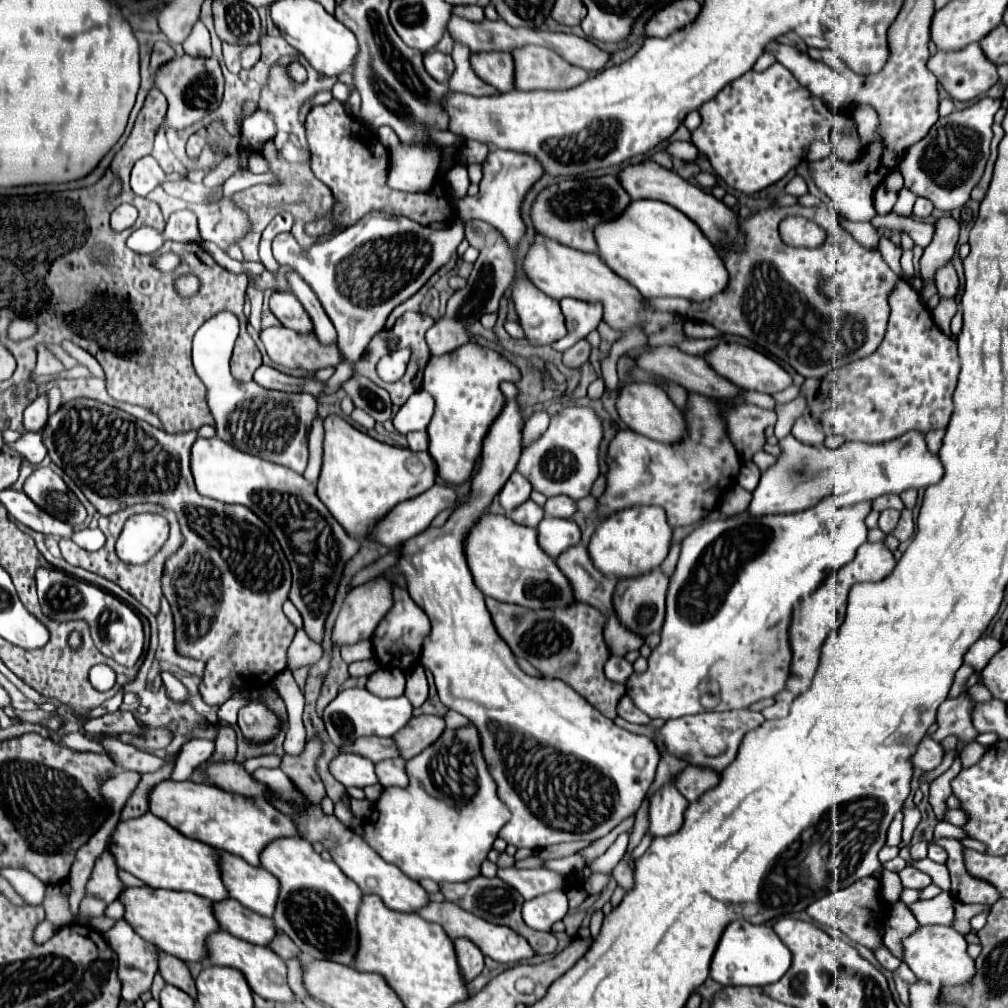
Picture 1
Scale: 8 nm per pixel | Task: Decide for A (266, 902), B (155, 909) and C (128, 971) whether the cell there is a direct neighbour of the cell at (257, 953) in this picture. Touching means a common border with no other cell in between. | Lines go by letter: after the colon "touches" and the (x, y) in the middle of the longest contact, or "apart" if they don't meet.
A: apart
B: touches (208, 945)
C: apart

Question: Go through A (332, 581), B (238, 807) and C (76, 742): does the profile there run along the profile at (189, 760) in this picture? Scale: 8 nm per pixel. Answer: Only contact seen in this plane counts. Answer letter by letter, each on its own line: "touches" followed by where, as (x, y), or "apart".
A: apart
B: touches (177, 781)
C: apart

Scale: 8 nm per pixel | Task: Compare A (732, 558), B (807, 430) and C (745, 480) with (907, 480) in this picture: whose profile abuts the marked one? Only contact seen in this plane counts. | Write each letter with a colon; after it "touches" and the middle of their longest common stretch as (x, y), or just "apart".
A: touches (835, 503)
B: touches (805, 442)
C: touches (758, 482)

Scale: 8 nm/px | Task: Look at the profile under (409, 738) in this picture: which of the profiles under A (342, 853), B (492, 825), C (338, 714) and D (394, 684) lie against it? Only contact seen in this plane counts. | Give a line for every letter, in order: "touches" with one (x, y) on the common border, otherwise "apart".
A: apart
B: touches (427, 746)
C: touches (403, 726)
D: apart

